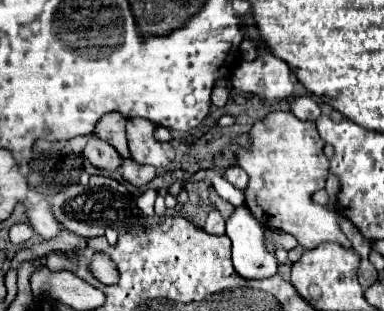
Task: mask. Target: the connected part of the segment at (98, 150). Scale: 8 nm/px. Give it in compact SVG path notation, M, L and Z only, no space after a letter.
M89 135L89 143L87 143L87 149L83 155L93 167L103 169L103 171L115 171L123 163L121 155L109 143L103 143L101 139L97 139L93 135Z

